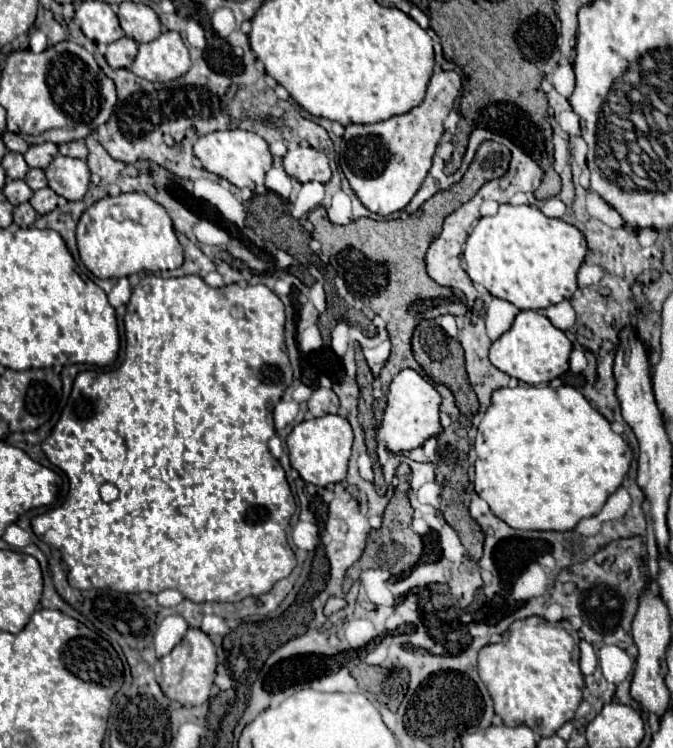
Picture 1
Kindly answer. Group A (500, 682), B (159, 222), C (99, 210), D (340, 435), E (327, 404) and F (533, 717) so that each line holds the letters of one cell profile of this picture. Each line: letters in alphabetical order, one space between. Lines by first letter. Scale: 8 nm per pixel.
A F
B C
D
E

